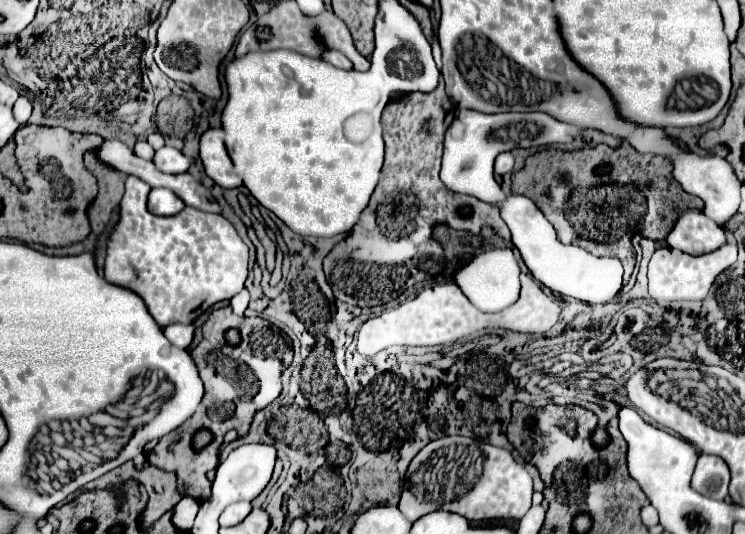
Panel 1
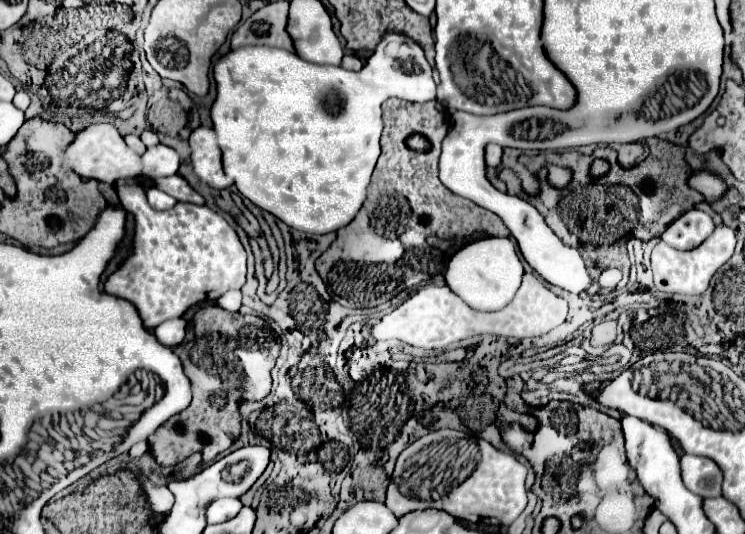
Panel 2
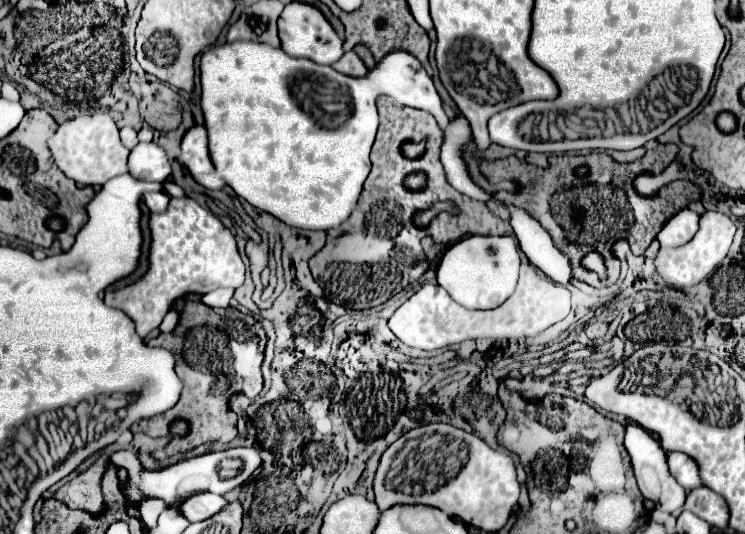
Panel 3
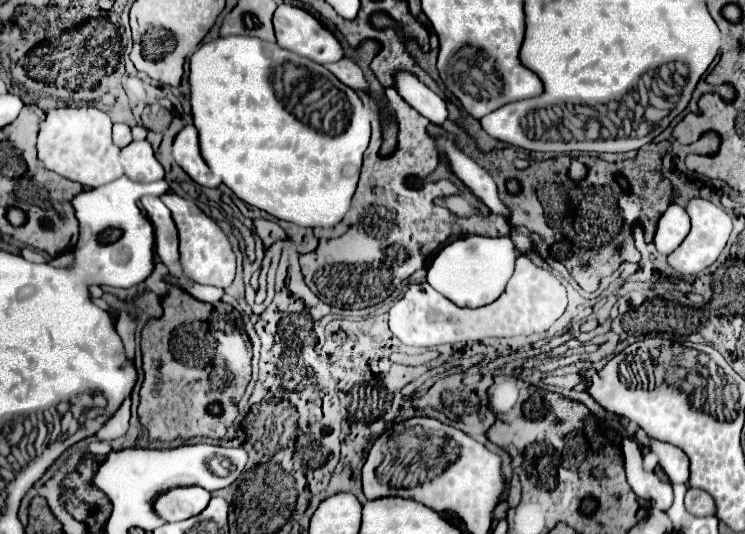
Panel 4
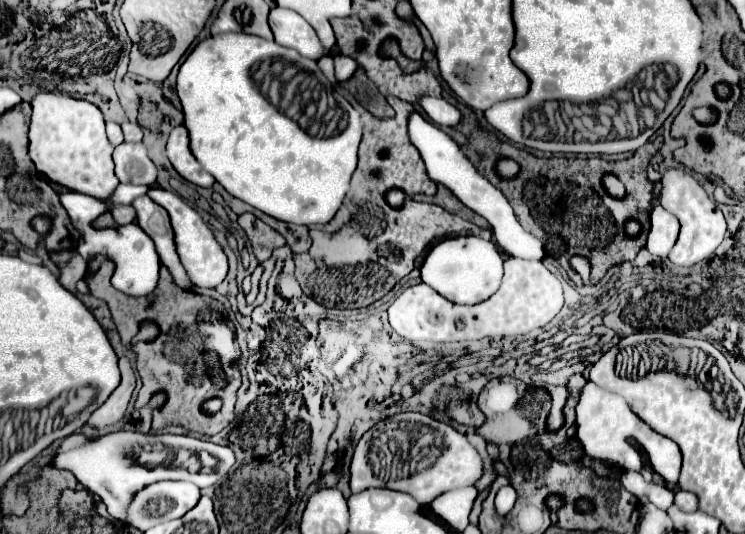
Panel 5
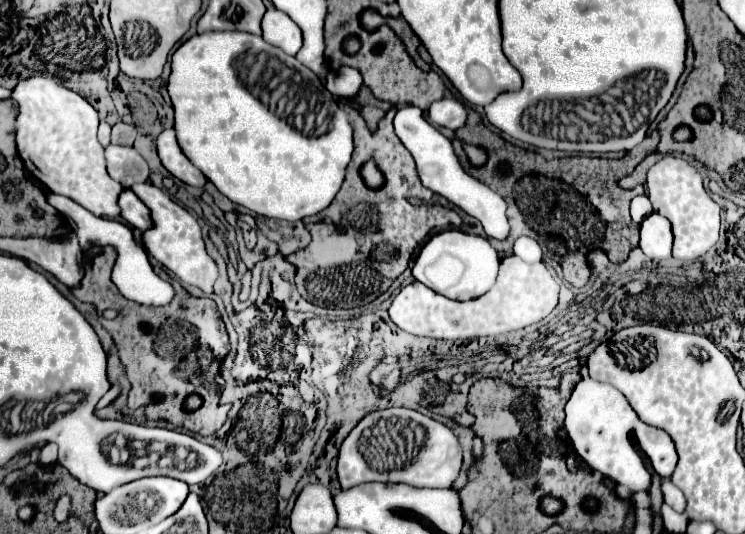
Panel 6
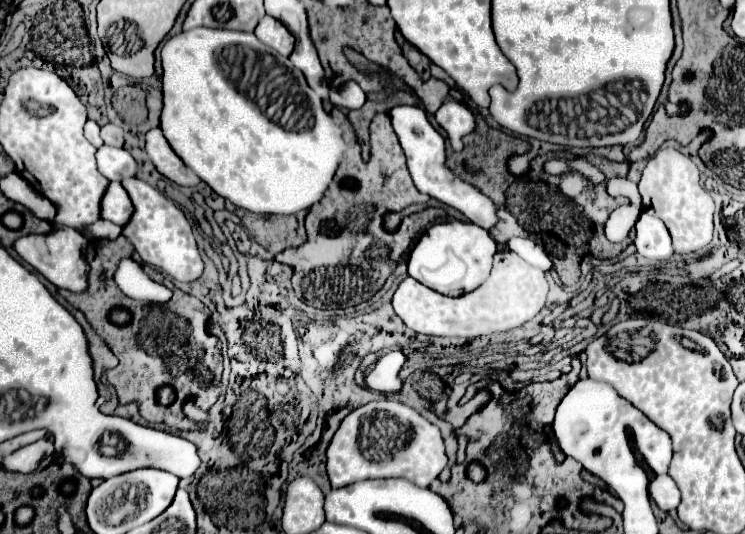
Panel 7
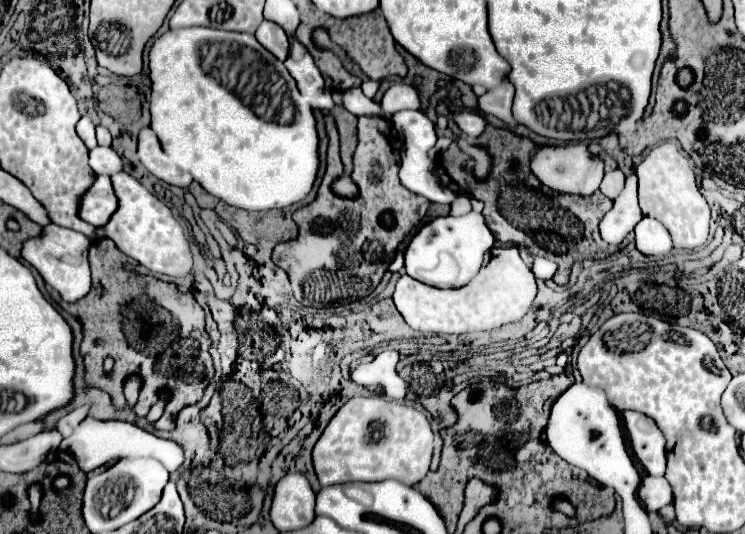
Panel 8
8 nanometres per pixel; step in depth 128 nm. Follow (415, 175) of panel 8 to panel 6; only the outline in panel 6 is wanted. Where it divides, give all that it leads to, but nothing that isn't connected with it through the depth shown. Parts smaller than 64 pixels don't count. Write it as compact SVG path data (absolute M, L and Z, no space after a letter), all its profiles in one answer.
M404 106L398 110L394 118L394 130L402 144L408 148L408 152L414 156L420 180L426 188L432 192L448 198L452 204L474 216L476 220L482 222L486 234L496 240L506 240L510 236L510 224L506 218L506 202L500 194L490 190L486 184L478 182L474 176L470 176L466 170L462 170L462 164L456 157L452 141L448 140L444 134L440 134L426 118L420 108L414 106Z

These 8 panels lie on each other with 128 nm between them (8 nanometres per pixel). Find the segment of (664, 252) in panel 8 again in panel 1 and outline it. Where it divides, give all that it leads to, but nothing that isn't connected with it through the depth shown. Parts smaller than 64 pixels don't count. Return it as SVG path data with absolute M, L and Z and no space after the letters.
M688 210L678 218L666 242L676 250L700 256L722 248L726 244L726 232L702 212Z

